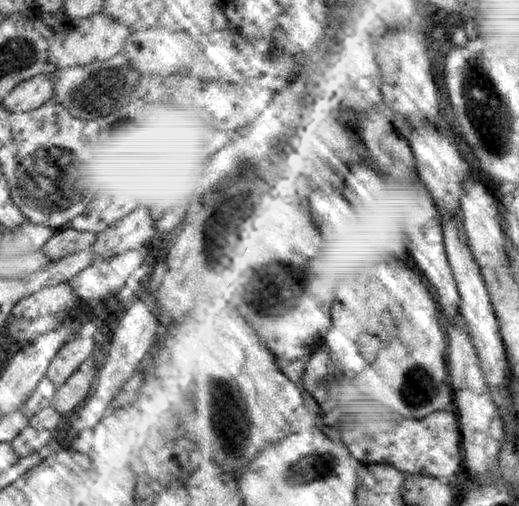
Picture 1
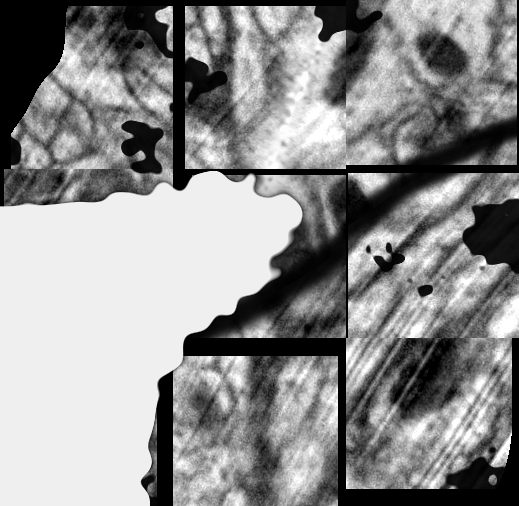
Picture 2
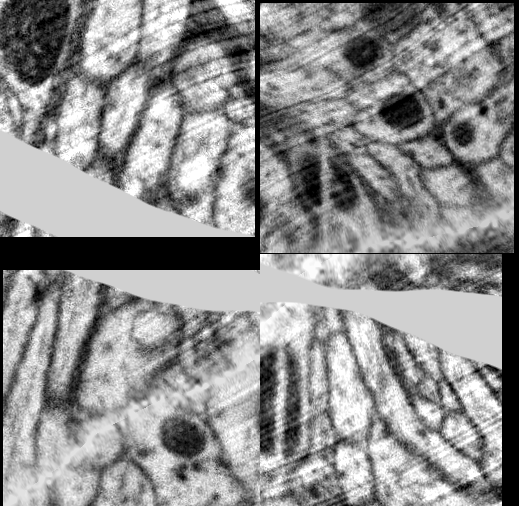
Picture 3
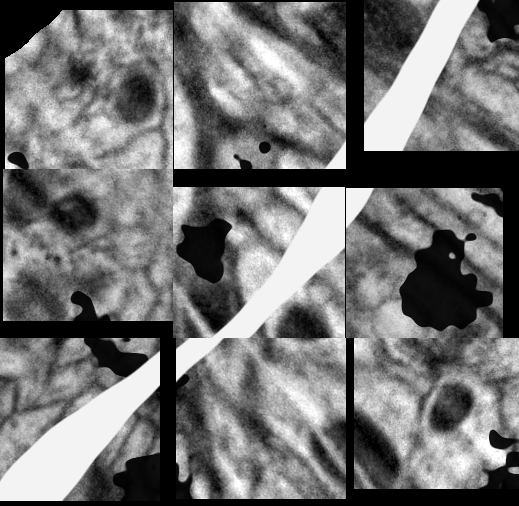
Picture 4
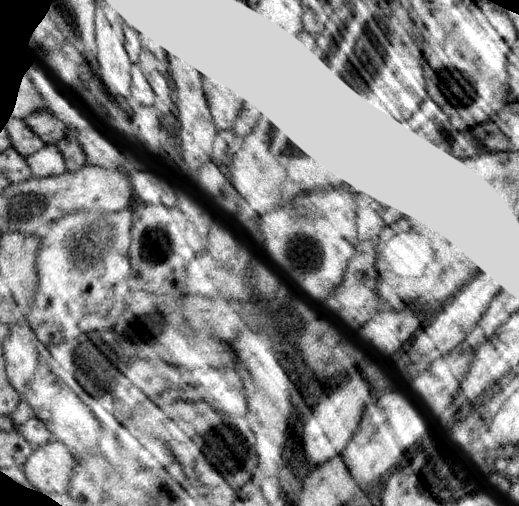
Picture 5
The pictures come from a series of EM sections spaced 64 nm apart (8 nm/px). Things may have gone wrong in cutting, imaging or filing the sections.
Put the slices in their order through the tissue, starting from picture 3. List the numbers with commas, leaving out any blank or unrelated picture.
3, 5, 4, 2, 1

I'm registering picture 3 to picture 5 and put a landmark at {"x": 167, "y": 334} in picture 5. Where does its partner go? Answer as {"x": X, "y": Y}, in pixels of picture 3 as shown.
{"x": 346, "y": 54}

